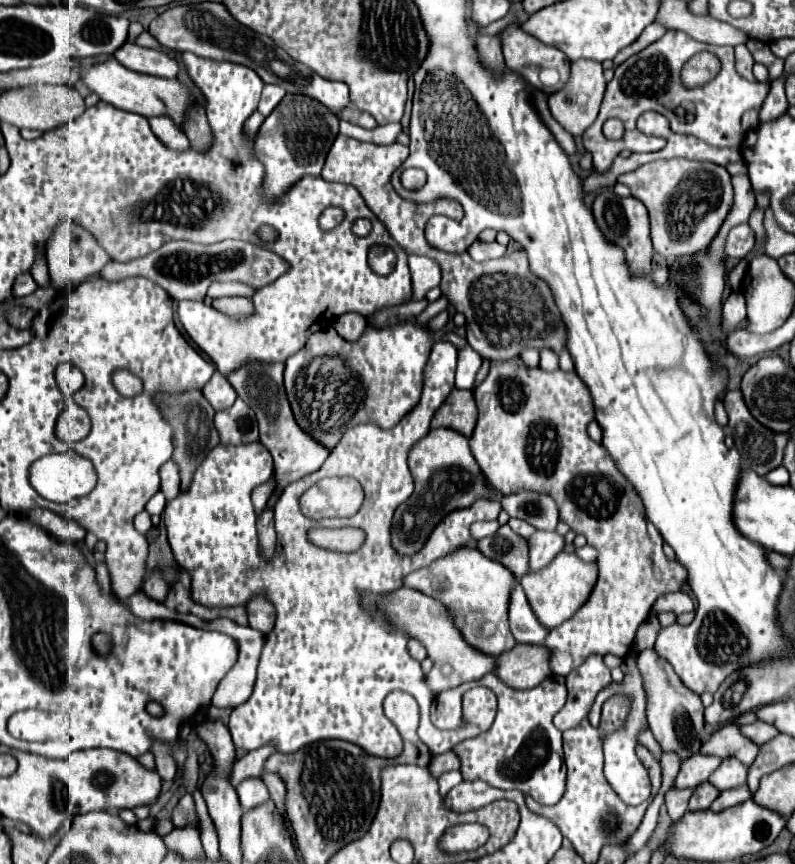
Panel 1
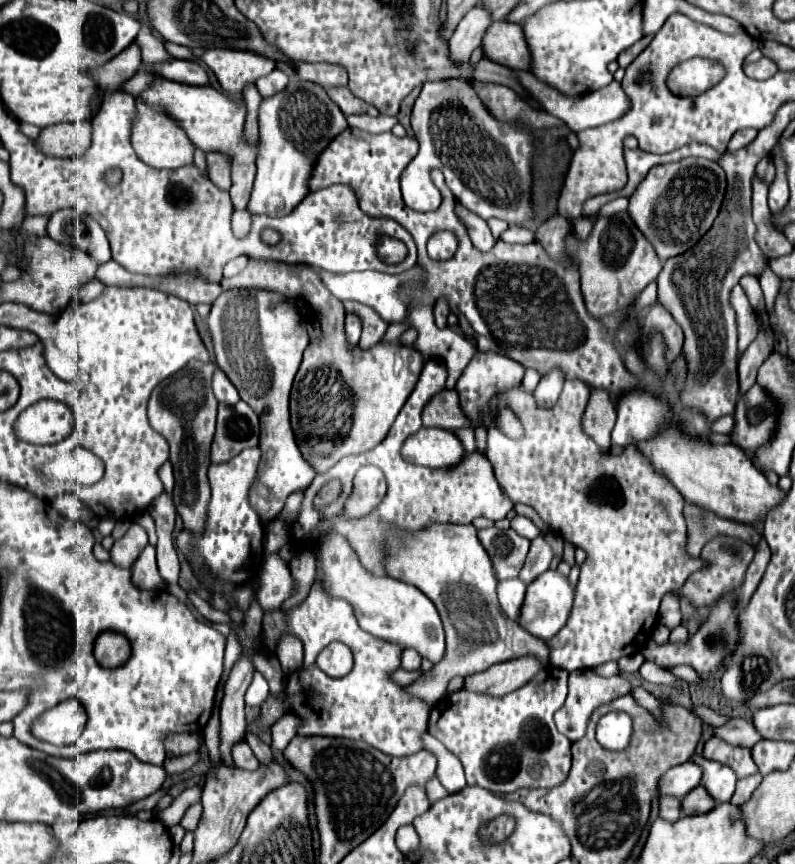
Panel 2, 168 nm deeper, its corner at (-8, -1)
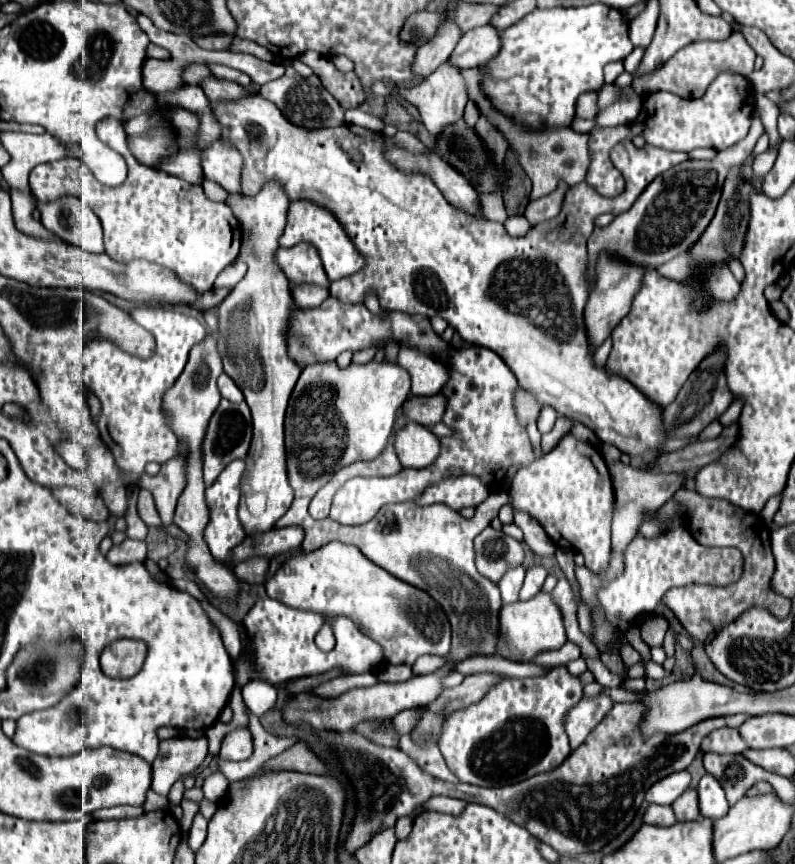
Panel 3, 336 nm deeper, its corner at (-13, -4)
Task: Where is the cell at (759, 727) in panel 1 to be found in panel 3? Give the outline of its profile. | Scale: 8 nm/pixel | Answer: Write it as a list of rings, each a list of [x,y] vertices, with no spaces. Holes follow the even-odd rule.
[[[731,727],[713,731],[701,743],[703,753],[721,753],[721,755],[725,755],[725,753],[743,753],[745,749],[747,749],[745,741],[737,733],[737,729],[731,729]]]

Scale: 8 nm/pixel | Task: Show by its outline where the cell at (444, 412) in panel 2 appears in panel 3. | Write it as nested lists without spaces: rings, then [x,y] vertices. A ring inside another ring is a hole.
[[[411,395],[403,407],[401,413],[407,421],[415,421],[425,427],[433,427],[441,421],[445,413],[445,397],[443,395],[429,395],[429,397],[415,397]]]

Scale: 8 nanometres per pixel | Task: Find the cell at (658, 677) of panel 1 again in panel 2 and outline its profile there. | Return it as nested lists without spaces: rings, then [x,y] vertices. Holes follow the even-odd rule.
[[[644,662],[640,666],[640,674],[642,674],[644,680],[654,682],[654,684],[666,684],[666,686],[672,686],[672,688],[682,686],[682,680],[678,676],[674,676],[670,670],[666,670],[662,666],[656,666],[654,662]]]

